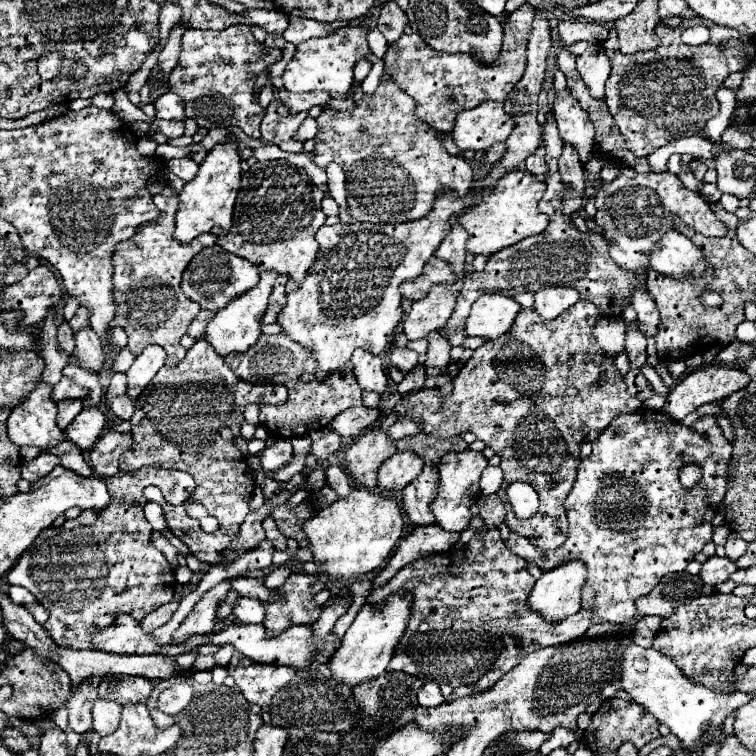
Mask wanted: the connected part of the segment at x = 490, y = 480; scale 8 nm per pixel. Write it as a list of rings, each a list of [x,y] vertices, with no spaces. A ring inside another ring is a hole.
[[[488,466],[482,472],[482,478],[480,478],[480,492],[484,496],[490,496],[490,494],[498,492],[500,486],[502,486],[502,470],[494,468],[494,466]]]

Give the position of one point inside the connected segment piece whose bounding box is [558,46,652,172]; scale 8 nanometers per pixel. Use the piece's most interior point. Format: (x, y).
(608, 143)

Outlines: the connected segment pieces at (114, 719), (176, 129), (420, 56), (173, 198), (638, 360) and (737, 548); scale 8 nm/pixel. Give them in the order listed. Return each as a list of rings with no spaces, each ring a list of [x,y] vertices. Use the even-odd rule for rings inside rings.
[[[96,700],[94,704],[94,732],[98,736],[112,734],[120,724],[120,712],[122,708],[118,704],[112,704],[108,700]]]
[[[184,118],[182,120],[156,120],[152,130],[166,134],[168,138],[178,138],[184,134]]]
[[[522,4],[504,20],[504,48],[500,60],[492,68],[480,68],[472,56],[446,54],[424,46],[418,34],[402,34],[400,40],[390,44],[384,64],[392,72],[392,80],[404,88],[416,100],[416,114],[438,132],[452,132],[458,112],[474,108],[486,100],[504,100],[508,92],[518,84],[526,68],[526,44],[532,32],[534,8]]]
[[[164,186],[164,192],[154,196],[154,204],[156,208],[160,210],[160,218],[156,218],[154,222],[148,222],[148,224],[142,224],[136,234],[132,236],[132,240],[126,240],[126,242],[120,242],[116,246],[116,252],[112,256],[112,266],[114,266],[114,290],[112,290],[112,300],[116,304],[116,316],[112,318],[110,322],[110,328],[114,326],[120,326],[124,328],[126,336],[128,336],[128,348],[132,350],[132,354],[140,354],[146,346],[150,344],[158,344],[166,350],[166,364],[175,366],[185,358],[186,350],[180,346],[180,338],[188,332],[188,326],[190,322],[198,316],[200,312],[200,306],[186,298],[180,290],[180,282],[182,282],[182,274],[184,274],[184,268],[190,264],[192,256],[196,256],[202,248],[206,246],[214,246],[216,244],[216,236],[214,234],[200,234],[196,240],[192,240],[190,244],[180,244],[174,240],[172,232],[174,232],[174,214],[176,214],[176,208],[178,208],[178,194],[170,188],[170,186]],[[122,272],[130,272],[128,278],[130,282],[126,282],[126,274]]]
[[[636,328],[628,330],[626,354],[630,360],[630,368],[642,368],[646,364],[646,338]]]
[[[730,532],[730,536],[728,536],[728,542],[726,542],[726,556],[730,558],[730,560],[738,560],[744,552],[746,552],[746,548],[748,548],[748,542],[744,542],[742,540],[742,536],[738,536],[736,532]]]

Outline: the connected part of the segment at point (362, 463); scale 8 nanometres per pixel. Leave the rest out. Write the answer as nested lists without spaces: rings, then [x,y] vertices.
[[[366,430],[364,434],[354,436],[352,446],[346,450],[346,468],[358,486],[376,488],[378,468],[394,452],[394,440],[390,440],[384,430]]]

